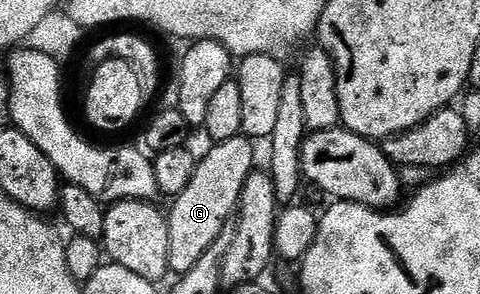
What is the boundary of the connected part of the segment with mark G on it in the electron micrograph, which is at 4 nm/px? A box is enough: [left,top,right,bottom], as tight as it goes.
[166,134,254,277]

